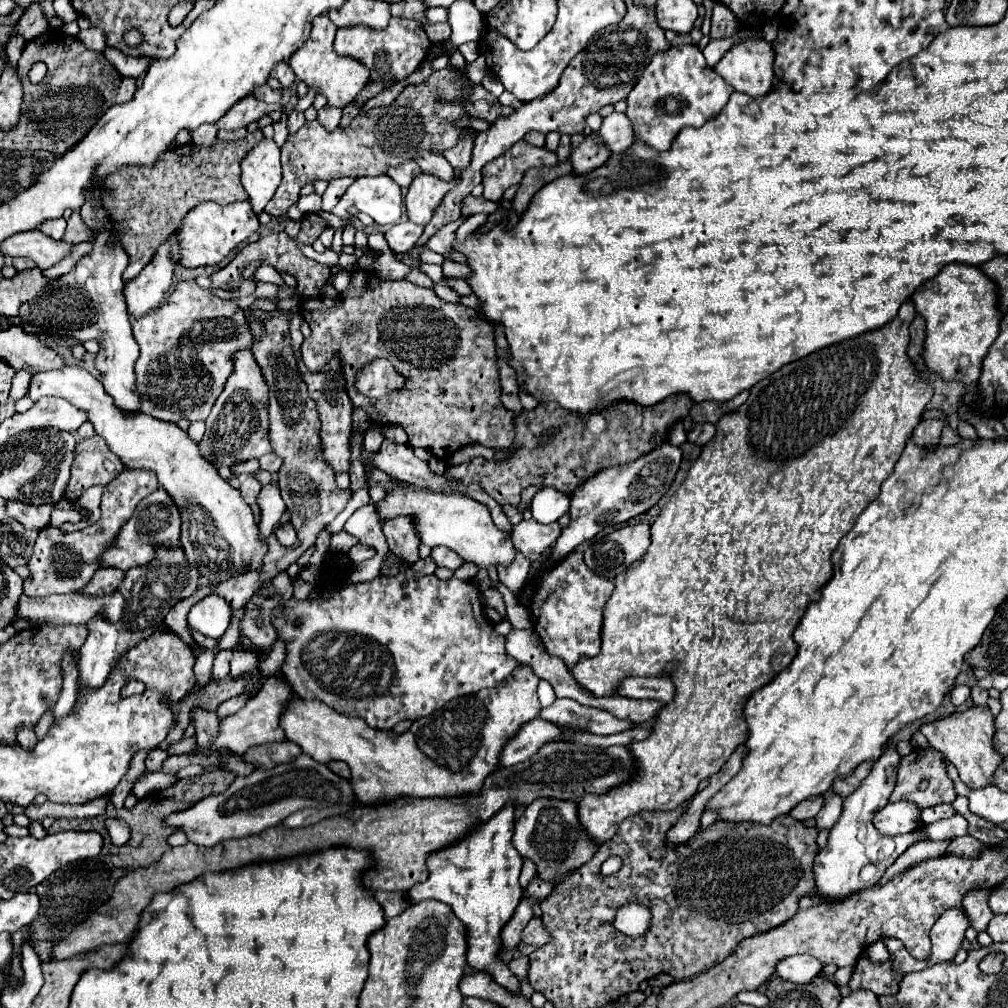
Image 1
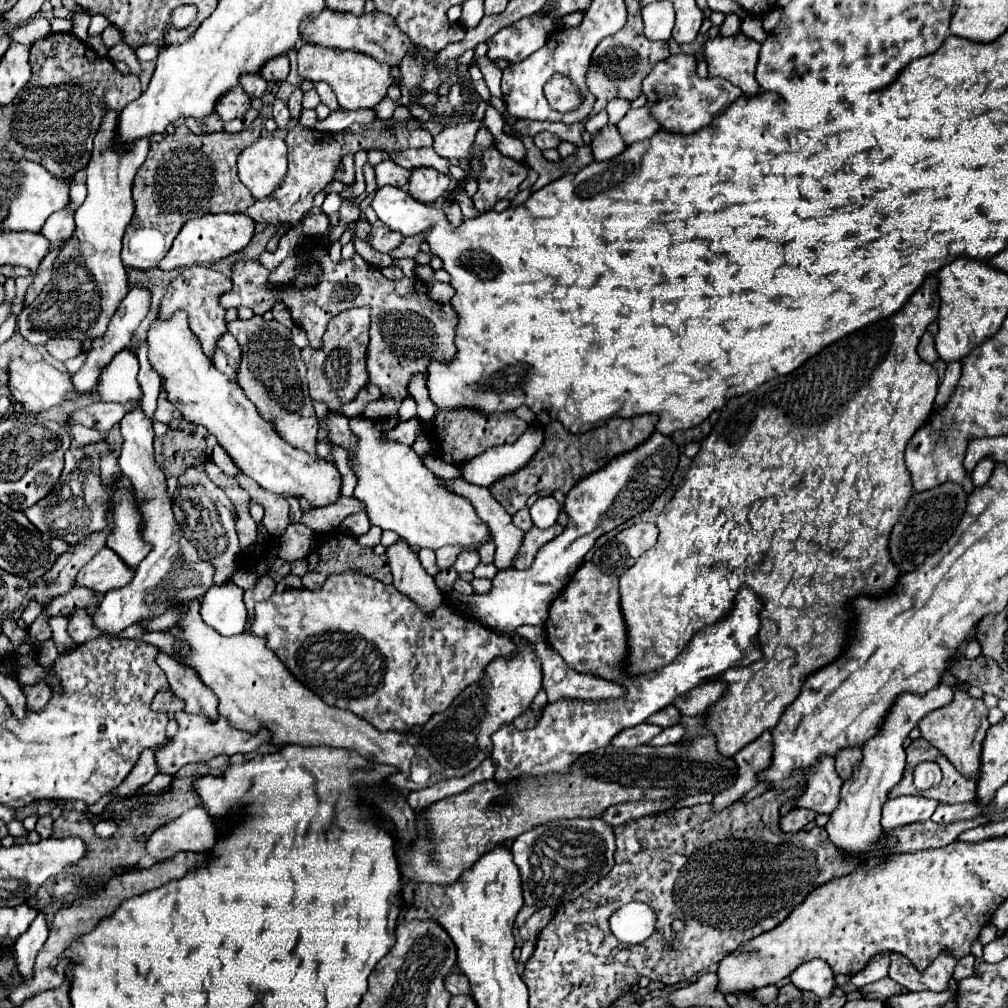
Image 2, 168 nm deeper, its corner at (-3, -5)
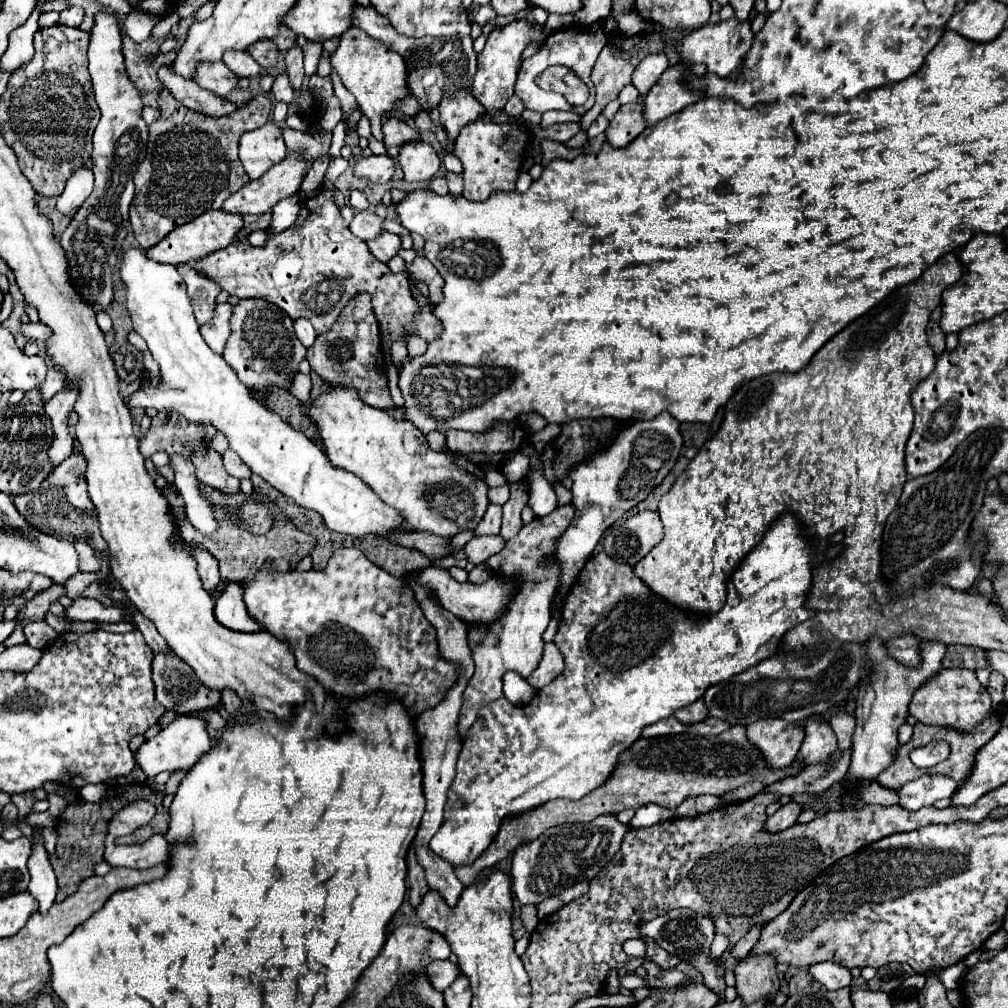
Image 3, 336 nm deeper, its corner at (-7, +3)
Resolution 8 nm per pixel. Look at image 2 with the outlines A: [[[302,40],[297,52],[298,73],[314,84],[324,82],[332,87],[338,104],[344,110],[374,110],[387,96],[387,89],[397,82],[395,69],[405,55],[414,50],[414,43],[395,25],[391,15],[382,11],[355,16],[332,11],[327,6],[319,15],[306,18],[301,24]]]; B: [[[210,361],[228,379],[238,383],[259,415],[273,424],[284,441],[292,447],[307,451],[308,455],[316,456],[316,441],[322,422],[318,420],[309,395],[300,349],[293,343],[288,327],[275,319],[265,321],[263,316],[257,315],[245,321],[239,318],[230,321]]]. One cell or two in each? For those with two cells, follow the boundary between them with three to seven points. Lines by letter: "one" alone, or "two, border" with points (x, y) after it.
A: two, border (301, 43), (356, 50), (387, 63), (394, 69)
B: two, border (227, 332), (238, 342), (240, 348), (239, 361), (234, 375), (235, 381)

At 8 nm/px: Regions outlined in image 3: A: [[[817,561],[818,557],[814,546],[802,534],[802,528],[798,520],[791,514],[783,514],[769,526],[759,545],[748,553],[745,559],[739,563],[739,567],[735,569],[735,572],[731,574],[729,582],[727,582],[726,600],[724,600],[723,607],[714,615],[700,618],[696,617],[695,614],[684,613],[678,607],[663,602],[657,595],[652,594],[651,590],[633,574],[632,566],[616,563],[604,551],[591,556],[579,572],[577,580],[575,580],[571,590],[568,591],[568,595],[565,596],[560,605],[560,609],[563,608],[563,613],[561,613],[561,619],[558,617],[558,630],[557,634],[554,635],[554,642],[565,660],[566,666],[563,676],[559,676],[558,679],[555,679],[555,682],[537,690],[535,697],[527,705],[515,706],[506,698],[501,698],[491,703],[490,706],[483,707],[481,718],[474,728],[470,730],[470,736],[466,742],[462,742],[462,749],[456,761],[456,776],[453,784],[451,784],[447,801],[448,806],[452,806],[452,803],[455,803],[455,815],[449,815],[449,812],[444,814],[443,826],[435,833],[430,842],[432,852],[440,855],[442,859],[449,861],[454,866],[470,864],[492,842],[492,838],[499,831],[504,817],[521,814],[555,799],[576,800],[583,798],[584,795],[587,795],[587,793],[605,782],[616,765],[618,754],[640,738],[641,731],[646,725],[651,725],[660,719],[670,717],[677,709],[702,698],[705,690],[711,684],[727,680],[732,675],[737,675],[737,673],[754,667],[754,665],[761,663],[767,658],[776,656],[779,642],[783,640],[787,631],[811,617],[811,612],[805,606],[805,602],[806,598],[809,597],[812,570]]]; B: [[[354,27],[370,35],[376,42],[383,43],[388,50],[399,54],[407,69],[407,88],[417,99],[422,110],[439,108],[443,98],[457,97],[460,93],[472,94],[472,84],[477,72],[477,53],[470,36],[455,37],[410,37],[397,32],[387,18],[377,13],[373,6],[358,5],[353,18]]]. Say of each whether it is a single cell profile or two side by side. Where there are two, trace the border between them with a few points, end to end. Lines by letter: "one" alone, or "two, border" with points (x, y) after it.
A: one
B: one

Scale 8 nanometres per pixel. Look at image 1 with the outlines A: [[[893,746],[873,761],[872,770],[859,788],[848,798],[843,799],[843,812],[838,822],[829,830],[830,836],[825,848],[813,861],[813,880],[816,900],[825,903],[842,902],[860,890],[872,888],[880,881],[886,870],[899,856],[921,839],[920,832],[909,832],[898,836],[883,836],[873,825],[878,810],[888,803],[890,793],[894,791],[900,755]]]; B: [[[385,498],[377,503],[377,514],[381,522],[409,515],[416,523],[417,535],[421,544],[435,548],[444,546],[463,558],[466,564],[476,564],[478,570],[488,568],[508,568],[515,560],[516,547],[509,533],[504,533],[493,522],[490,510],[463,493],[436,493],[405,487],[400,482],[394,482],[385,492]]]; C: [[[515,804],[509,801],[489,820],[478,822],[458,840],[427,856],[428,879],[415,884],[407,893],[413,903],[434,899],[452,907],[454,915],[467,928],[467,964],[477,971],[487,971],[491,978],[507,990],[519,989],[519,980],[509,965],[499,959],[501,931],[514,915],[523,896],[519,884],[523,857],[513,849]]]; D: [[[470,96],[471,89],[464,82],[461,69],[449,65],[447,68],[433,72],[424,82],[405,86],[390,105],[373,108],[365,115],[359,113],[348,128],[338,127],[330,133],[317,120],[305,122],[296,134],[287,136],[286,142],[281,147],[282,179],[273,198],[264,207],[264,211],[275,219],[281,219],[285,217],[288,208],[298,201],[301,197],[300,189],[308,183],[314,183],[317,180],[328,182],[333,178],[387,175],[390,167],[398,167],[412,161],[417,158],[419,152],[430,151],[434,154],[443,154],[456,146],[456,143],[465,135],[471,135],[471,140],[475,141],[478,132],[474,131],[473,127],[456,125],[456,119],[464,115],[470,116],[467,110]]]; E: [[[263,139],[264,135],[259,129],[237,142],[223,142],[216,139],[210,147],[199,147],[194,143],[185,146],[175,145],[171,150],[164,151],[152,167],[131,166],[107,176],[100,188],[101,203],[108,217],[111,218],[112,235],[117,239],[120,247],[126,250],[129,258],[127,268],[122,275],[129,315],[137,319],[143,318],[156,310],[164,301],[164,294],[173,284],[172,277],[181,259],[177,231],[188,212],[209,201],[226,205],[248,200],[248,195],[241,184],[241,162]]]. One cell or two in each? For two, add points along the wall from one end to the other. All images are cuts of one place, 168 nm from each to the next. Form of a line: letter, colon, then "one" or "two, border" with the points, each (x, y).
A: one
B: one
C: one
D: one
E: two, border (176, 232), (170, 233), (155, 250), (147, 264), (132, 279), (125, 282)

